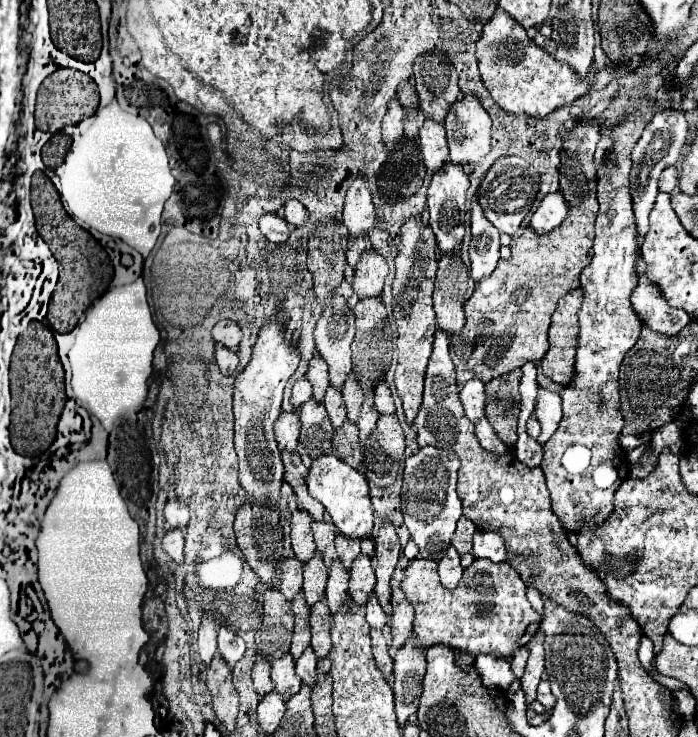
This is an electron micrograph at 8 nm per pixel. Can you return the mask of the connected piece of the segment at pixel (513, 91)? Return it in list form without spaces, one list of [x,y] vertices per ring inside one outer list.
[[[497,8],[491,20],[483,26],[483,32],[477,40],[477,62],[481,70],[481,80],[491,92],[493,100],[509,114],[527,114],[527,116],[547,116],[559,106],[571,104],[575,98],[585,96],[589,90],[601,90],[619,74],[631,74],[635,68],[631,64],[607,64],[603,70],[591,74],[583,80],[575,76],[575,70],[567,64],[559,64],[551,54],[543,52],[533,38],[527,36],[525,28],[517,24],[503,8]]]

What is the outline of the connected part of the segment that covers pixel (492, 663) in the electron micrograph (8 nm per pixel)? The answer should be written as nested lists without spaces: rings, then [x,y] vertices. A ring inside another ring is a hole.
[[[483,654],[475,658],[475,668],[481,674],[483,684],[487,684],[489,688],[507,690],[509,684],[515,680],[515,674],[511,672],[509,662],[499,660],[497,656],[491,656],[491,654]]]

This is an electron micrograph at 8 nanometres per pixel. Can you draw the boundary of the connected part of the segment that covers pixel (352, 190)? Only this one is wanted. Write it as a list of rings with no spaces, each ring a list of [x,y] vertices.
[[[361,174],[357,180],[349,186],[345,208],[343,208],[343,222],[349,228],[351,236],[365,236],[375,222],[375,208],[371,202],[369,182]]]

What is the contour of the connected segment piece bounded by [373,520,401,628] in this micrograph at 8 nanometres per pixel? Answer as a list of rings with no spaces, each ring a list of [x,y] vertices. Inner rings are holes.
[[[383,520],[377,534],[375,534],[375,576],[377,576],[377,584],[375,584],[375,596],[379,598],[379,604],[383,608],[383,612],[387,614],[387,626],[391,628],[391,576],[393,570],[399,562],[401,556],[401,544],[395,532],[395,526],[389,520]]]

